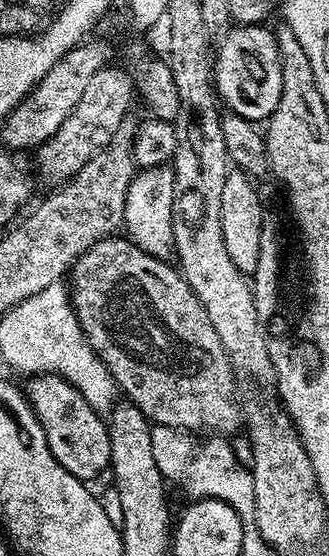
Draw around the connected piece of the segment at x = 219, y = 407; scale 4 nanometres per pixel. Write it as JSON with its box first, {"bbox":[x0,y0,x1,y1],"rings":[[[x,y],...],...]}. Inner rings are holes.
{"bbox":[69,237,241,437],"rings":[[[108,237],[102,239],[101,241],[97,241],[93,244],[88,251],[85,253],[81,253],[80,257],[69,270],[69,280],[71,279],[71,283],[69,282],[69,294],[71,297],[71,307],[75,310],[75,316],[77,317],[77,321],[79,322],[79,328],[83,331],[83,336],[87,338],[87,344],[93,349],[93,353],[101,360],[104,365],[109,369],[109,373],[112,377],[115,378],[116,388],[120,392],[123,391],[126,398],[130,401],[134,407],[137,409],[141,409],[141,413],[144,415],[146,419],[148,419],[152,424],[158,425],[159,427],[169,427],[169,428],[179,428],[182,431],[190,432],[190,433],[198,433],[197,431],[209,431],[205,433],[214,433],[216,436],[224,436],[231,437],[235,430],[240,430],[241,427],[241,403],[237,398],[237,384],[235,382],[235,375],[231,371],[231,362],[229,361],[229,357],[225,353],[225,349],[221,345],[221,337],[217,337],[217,329],[213,329],[213,321],[209,321],[209,313],[205,313],[205,309],[201,305],[201,301],[196,297],[193,293],[193,289],[190,285],[183,279],[182,274],[170,262],[164,261],[162,259],[158,259],[157,257],[153,257],[149,253],[145,253],[143,250],[139,248],[135,243],[131,242],[130,239],[126,237]]]}

